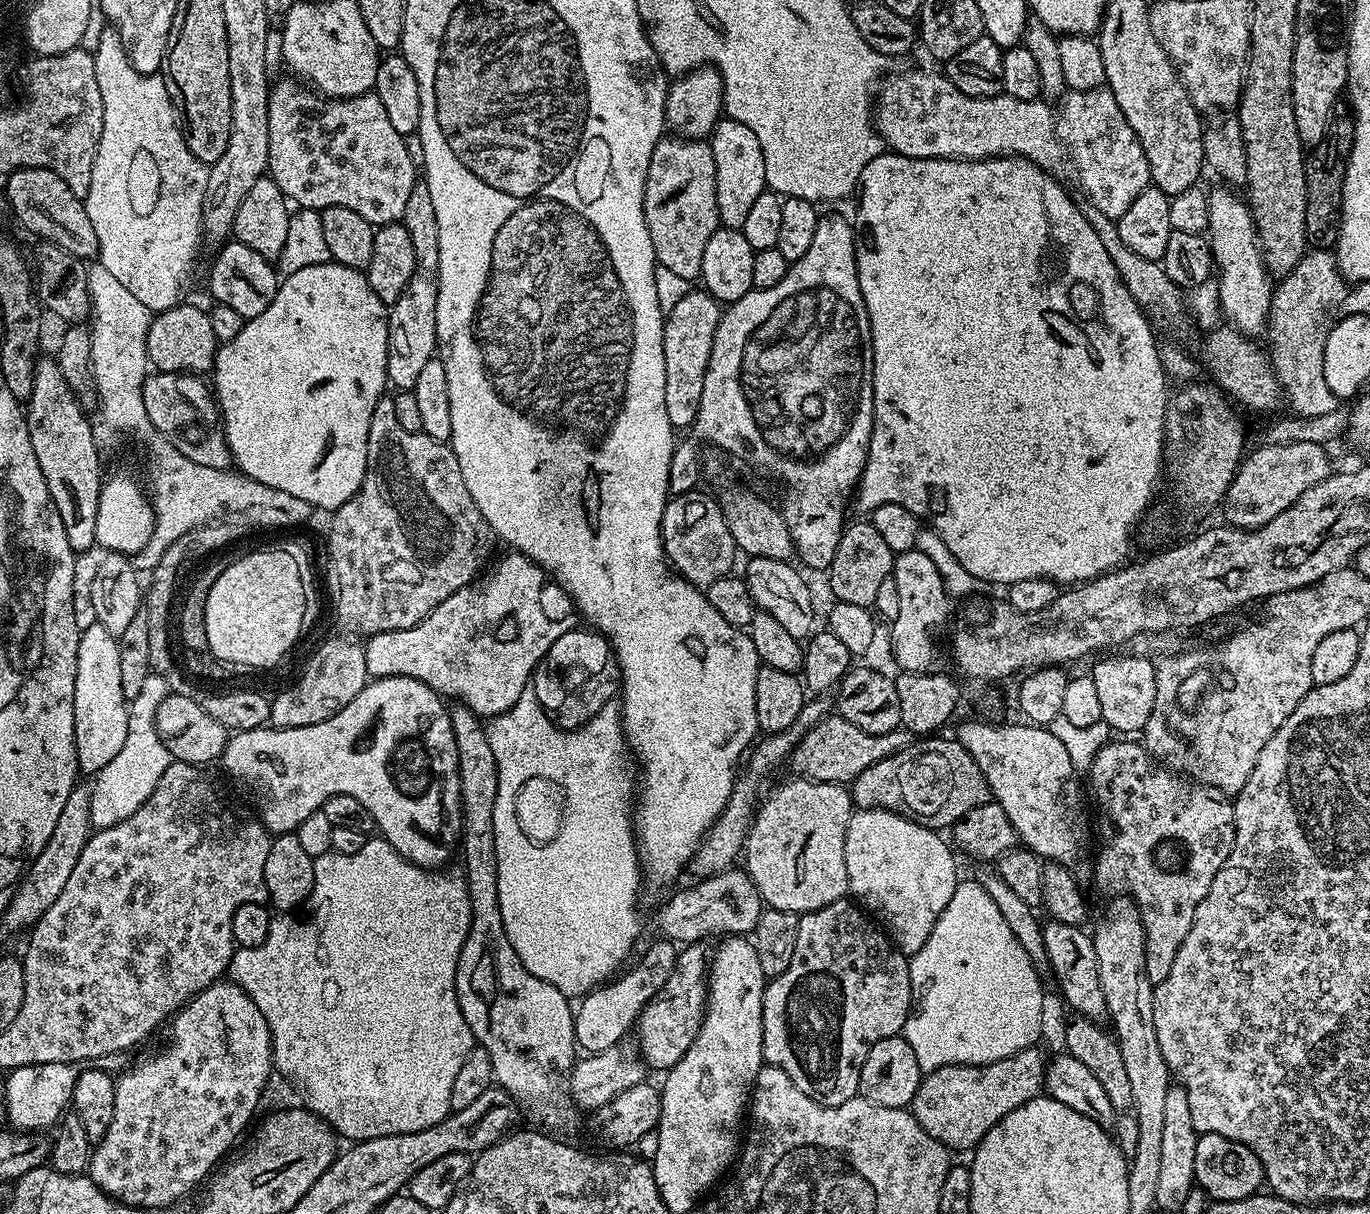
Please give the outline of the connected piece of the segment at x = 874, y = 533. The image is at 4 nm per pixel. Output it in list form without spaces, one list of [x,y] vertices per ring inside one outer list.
[[[871,522],[849,523],[840,536],[838,550],[834,550],[834,558],[826,570],[828,588],[839,602],[850,602],[853,606],[871,609],[882,582],[893,575],[893,559],[890,546],[886,546],[886,541],[878,535],[878,530],[874,530]]]

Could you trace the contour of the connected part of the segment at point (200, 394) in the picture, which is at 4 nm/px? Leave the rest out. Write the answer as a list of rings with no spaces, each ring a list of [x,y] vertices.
[[[153,371],[144,377],[142,402],[146,402],[146,414],[150,422],[178,451],[186,454],[190,462],[202,462],[202,466],[231,469],[234,457],[224,436],[220,409],[213,393],[196,374]]]

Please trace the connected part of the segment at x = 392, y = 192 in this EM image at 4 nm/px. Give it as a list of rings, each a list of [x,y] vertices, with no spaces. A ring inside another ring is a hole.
[[[277,79],[270,94],[270,158],[267,175],[297,209],[323,210],[330,206],[346,206],[366,218],[374,226],[403,221],[410,190],[418,183],[418,170],[410,162],[404,137],[394,130],[386,106],[375,91],[364,96],[333,100],[317,94],[311,87],[295,79]]]

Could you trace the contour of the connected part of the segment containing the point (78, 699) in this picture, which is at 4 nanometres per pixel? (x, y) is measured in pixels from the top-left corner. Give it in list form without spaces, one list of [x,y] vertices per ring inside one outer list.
[[[108,642],[100,653],[95,656],[88,650],[81,651],[78,670],[74,678],[74,746],[76,747],[76,766],[85,777],[95,777],[96,773],[106,766],[106,762],[114,762],[118,750],[126,743],[126,726],[130,702],[122,694],[122,669],[118,659],[118,643]]]

